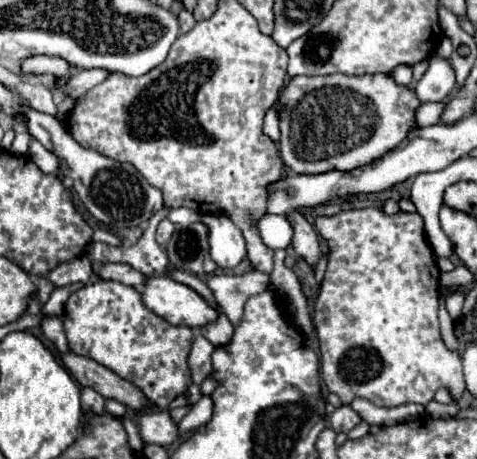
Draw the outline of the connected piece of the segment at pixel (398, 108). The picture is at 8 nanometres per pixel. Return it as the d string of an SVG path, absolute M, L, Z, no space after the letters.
M343 73L327 77L293 77L289 85L281 91L277 109L279 109L279 153L287 167L297 175L319 175L327 171L353 171L363 167L387 151L395 149L411 129L415 129L415 111L419 99L413 89L397 85L391 75L361 75L349 77Z

